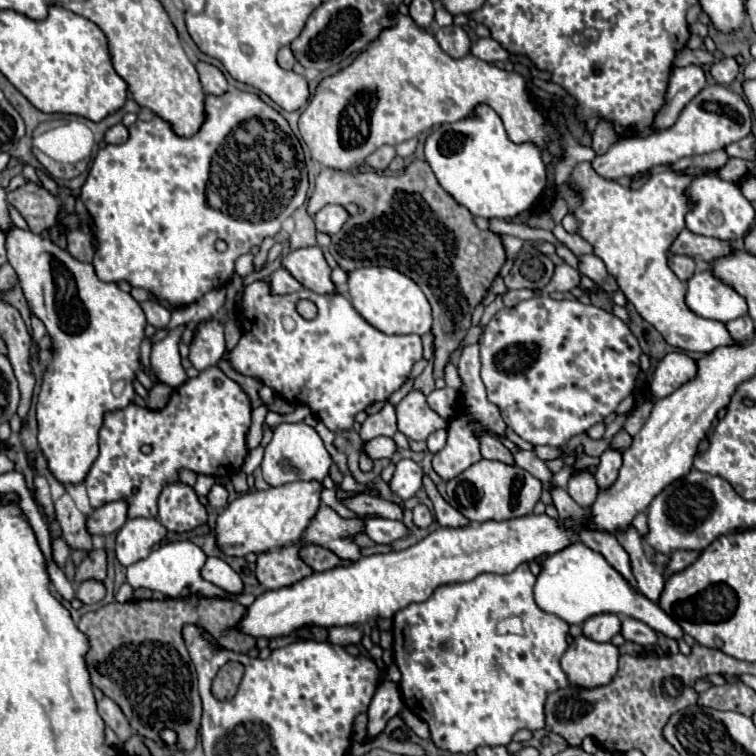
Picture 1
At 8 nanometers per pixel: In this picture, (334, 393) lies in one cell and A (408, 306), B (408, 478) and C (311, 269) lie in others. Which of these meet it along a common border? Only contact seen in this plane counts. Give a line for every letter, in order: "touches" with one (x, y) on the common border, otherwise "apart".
A: touches (373, 325)
B: apart
C: touches (319, 293)

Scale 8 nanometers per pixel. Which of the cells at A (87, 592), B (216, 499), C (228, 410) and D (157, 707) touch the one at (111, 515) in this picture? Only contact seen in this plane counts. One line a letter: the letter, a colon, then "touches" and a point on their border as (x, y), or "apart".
A: apart
B: apart
C: touches (116, 501)
D: apart

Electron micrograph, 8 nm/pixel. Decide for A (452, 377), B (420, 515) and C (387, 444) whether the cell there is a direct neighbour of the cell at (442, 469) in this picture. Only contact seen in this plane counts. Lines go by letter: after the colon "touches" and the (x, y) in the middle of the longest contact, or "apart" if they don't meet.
A: touches (459, 377)
B: apart
C: apart

